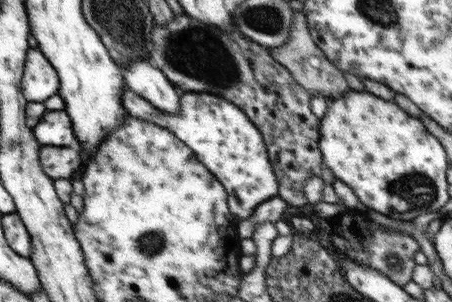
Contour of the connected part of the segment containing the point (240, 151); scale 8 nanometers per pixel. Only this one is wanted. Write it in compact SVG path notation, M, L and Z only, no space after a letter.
M126 87L122 94L123 106L128 114L148 120L170 130L179 140L189 146L197 160L202 162L225 187L228 207L237 223L251 218L255 208L278 195L278 182L268 150L259 129L236 104L213 94L195 92L181 93L183 108L175 114L164 113L142 96Z

